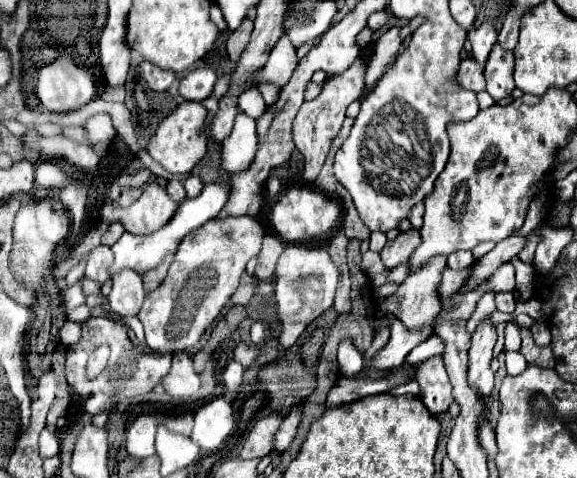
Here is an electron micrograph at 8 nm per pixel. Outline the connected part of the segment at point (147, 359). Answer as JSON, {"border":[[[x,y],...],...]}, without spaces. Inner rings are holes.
{"border":[[[90,318],[82,324],[82,340],[74,346],[70,346],[66,350],[66,376],[70,386],[74,388],[74,394],[78,398],[82,398],[82,408],[88,414],[100,414],[102,410],[106,410],[112,402],[112,394],[118,394],[120,400],[124,396],[122,390],[126,390],[126,396],[136,396],[136,394],[146,394],[150,392],[156,384],[160,384],[160,378],[168,372],[170,368],[170,360],[172,354],[170,352],[152,352],[146,350],[142,354],[136,356],[134,360],[134,344],[130,342],[124,324],[114,322],[112,318]],[[100,344],[108,344],[110,346],[110,360],[108,366],[104,368],[104,372],[100,376],[96,376],[94,380],[88,380],[84,376],[84,362],[88,358],[88,354],[98,348]]]}

